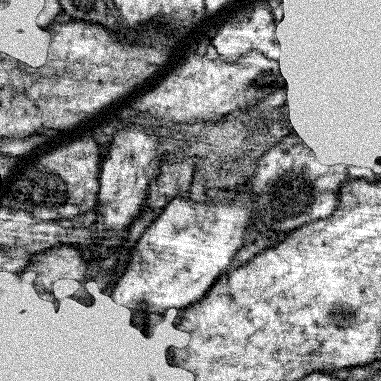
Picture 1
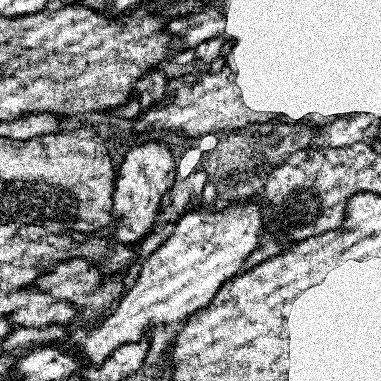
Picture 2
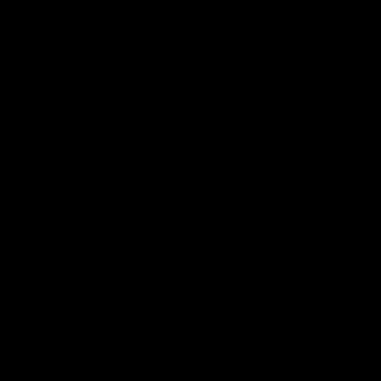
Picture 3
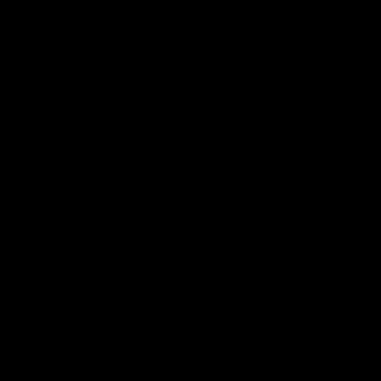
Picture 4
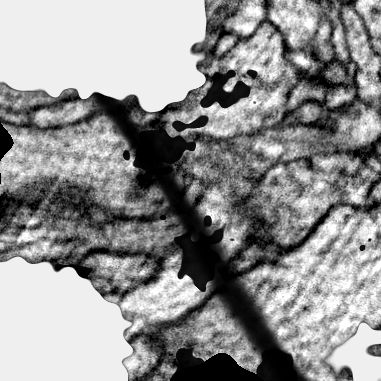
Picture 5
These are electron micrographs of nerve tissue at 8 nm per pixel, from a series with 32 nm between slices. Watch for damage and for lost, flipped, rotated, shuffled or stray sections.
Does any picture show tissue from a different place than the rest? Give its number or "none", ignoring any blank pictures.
none

